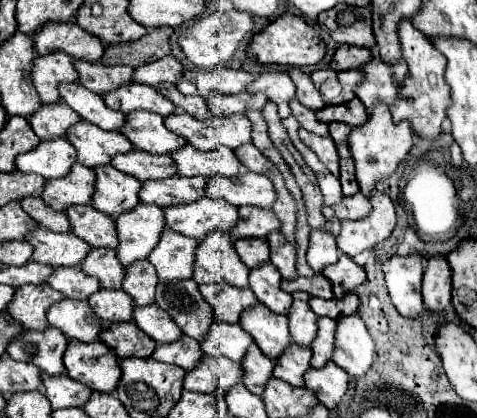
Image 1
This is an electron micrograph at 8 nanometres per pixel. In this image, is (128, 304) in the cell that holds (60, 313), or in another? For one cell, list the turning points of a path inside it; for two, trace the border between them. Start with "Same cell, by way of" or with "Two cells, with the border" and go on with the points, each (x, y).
Two cells, with the border (87, 300), (87, 302), (90, 304), (91, 310), (94, 310), (94, 313), (98, 315), (98, 317), (101, 320), (103, 320), (105, 324)

